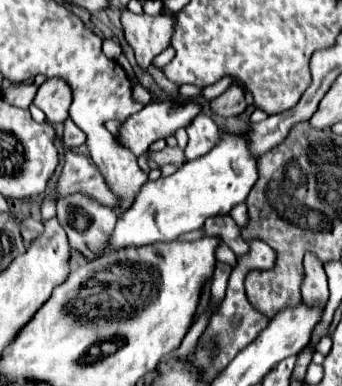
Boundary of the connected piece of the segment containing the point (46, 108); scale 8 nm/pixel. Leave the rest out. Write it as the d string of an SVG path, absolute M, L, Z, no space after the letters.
M60 77L46 79L36 93L34 105L46 113L48 123L64 123L68 119L68 107L72 103L72 89Z

